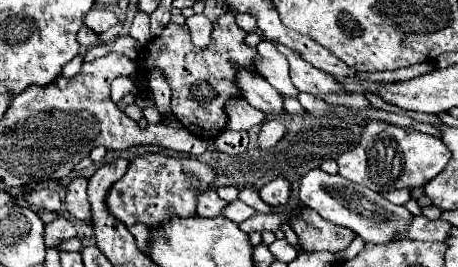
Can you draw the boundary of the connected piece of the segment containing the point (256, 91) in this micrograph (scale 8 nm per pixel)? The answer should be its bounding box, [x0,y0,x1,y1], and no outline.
[237,69,285,115]

